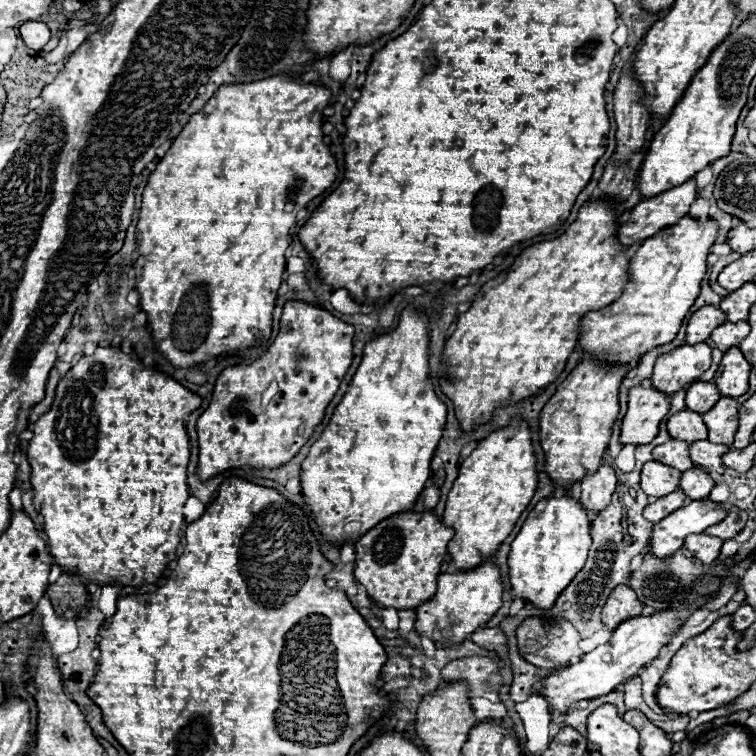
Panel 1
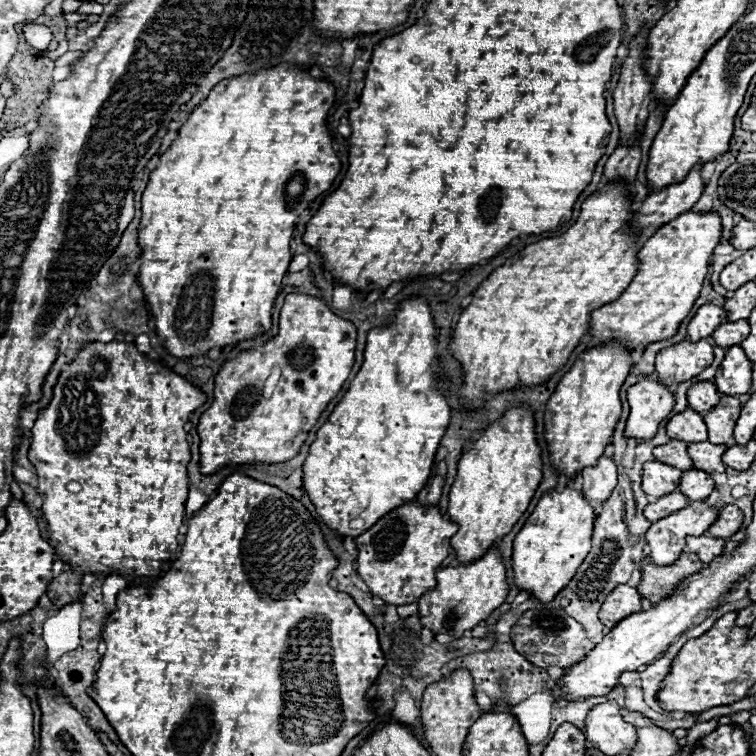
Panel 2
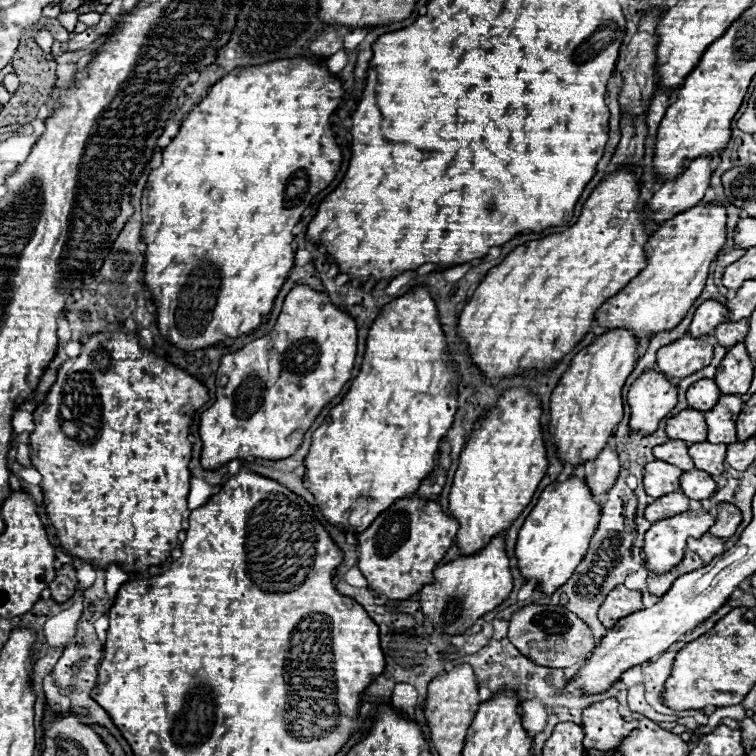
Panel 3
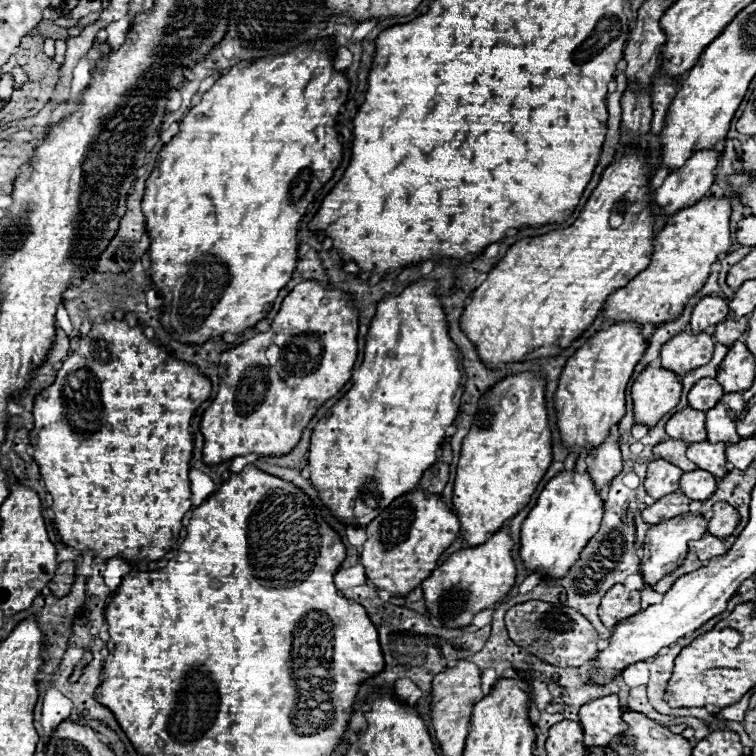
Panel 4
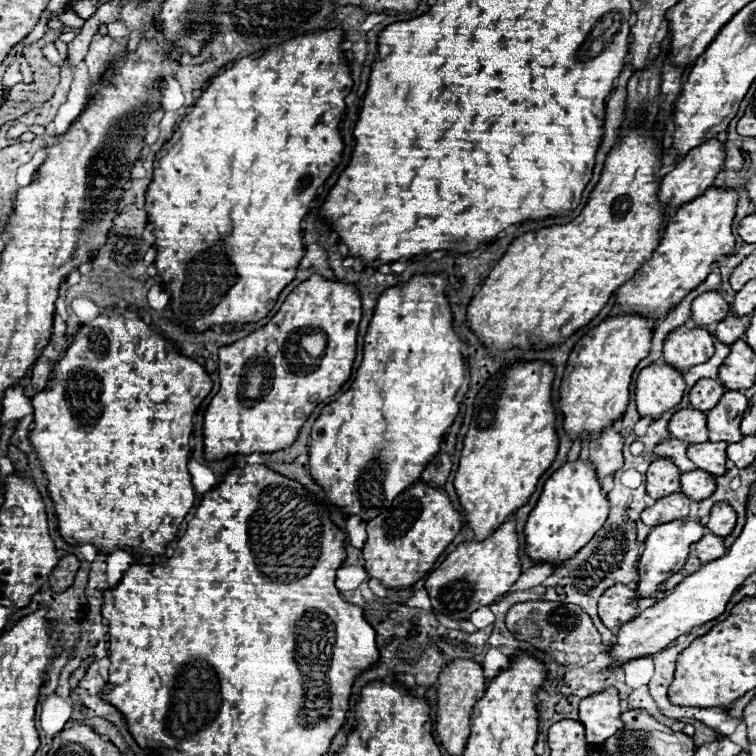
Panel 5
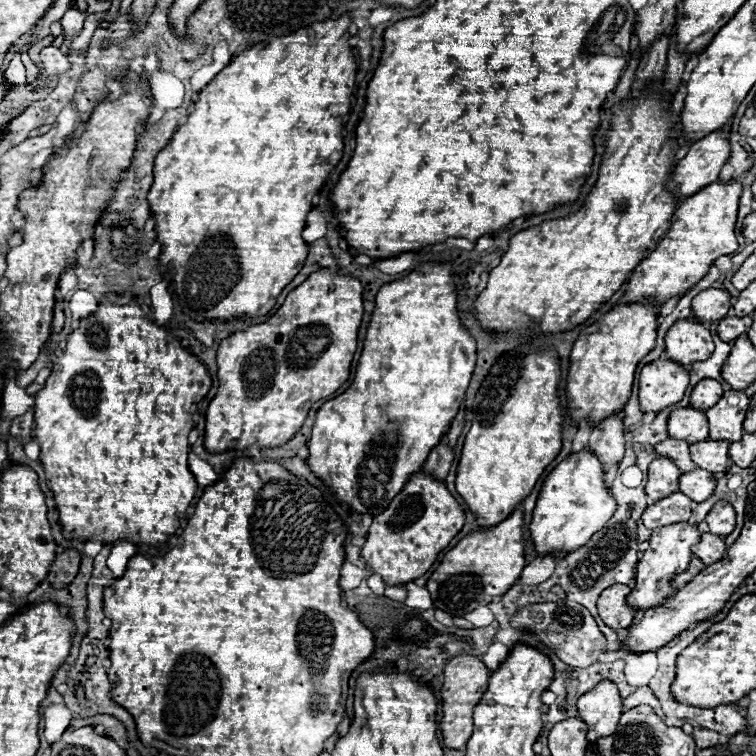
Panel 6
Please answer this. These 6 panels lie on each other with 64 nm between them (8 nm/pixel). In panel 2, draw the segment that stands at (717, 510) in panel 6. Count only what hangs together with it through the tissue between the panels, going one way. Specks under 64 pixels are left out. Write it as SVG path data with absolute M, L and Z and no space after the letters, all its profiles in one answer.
M728 504L728 506L722 508L718 522L714 522L714 526L710 526L708 532L712 536L718 536L718 538L730 538L740 530L742 520L744 520L742 510L738 506L734 506L734 504Z

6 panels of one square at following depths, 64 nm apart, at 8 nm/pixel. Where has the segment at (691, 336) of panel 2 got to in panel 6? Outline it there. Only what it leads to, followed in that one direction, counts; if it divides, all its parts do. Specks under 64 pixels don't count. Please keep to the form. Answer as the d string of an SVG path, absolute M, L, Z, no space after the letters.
M708 288L702 290L692 300L692 312L694 318L700 324L710 324L716 320L722 320L730 310L730 294L722 288Z

